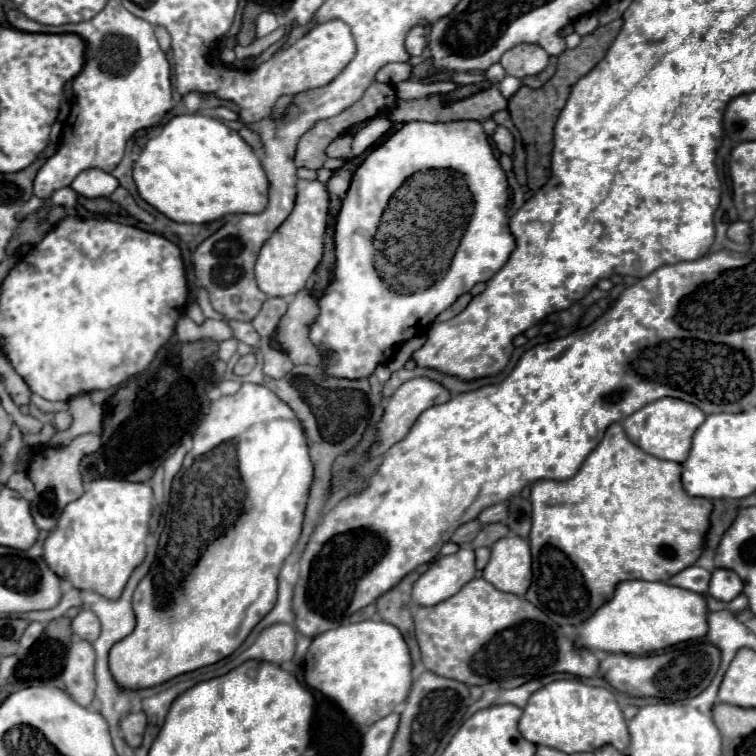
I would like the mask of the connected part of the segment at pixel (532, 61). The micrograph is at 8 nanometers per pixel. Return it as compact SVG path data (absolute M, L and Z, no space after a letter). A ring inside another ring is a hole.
M520 44L520 46L514 46L512 50L508 50L502 56L500 64L506 70L506 74L524 78L524 76L542 72L548 64L548 54L536 44Z

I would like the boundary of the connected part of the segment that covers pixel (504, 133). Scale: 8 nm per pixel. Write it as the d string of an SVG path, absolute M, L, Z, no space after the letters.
M498 126L496 130L494 130L494 136L492 136L492 140L494 140L494 144L496 144L496 148L500 150L500 152L504 152L504 154L512 154L512 146L514 146L514 138L512 138L512 134L508 132L508 128L504 128L504 126Z

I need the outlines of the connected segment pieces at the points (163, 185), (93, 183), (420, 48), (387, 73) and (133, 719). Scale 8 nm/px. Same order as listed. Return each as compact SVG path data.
M204 114L174 116L162 127L156 138L150 138L146 142L140 158L134 162L132 176L140 198L174 222L204 224L214 222L226 214L256 214L262 212L268 204L268 180L252 148L238 136L236 130Z
M92 168L80 172L70 188L84 198L108 198L118 188L118 180L108 172Z
M414 26L406 36L406 50L410 56L420 56L426 48L426 28Z
M386 64L384 68L384 82L386 84L398 84L398 82L404 82L410 78L410 72L412 72L412 66L410 64Z
M144 712L128 714L126 718L122 718L120 728L124 732L124 740L128 742L128 746L138 748L142 744L142 734L144 734L144 728L146 728L146 716L144 716Z

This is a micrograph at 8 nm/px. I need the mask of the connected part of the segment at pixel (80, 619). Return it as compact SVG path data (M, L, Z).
M80 610L80 614L72 620L72 632L82 640L96 640L100 636L100 620L96 620L96 614L90 610Z

